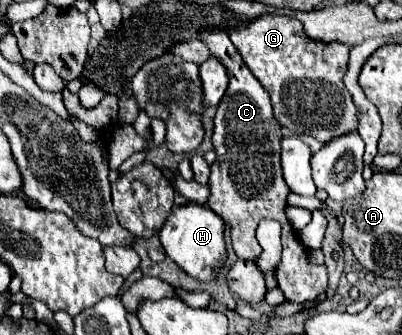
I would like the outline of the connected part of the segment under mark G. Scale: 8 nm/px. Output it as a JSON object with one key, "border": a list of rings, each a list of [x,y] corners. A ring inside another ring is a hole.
{"border":[[[260,16],[240,30],[228,32],[244,64],[258,78],[272,98],[274,116],[292,134],[308,134],[318,142],[330,142],[340,134],[358,130],[360,112],[344,86],[350,48],[340,42],[320,42],[308,38],[294,18]]]}

